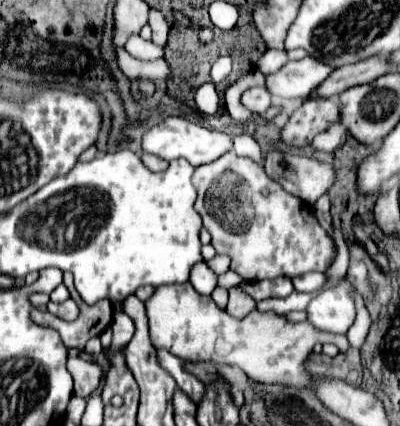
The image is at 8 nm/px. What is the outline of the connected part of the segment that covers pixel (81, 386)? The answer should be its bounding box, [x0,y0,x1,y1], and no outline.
[68,357,104,397]

